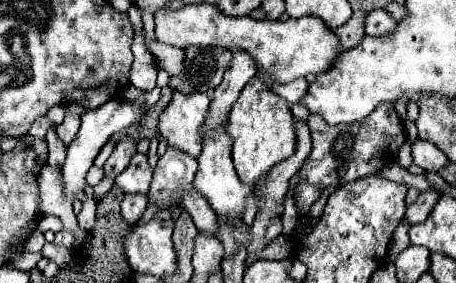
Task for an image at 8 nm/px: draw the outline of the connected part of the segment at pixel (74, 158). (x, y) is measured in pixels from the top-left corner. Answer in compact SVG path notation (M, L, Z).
M112 99L112 101L104 103L104 107L90 109L82 115L82 127L80 127L76 139L72 141L72 145L68 147L68 157L66 157L64 167L62 167L62 185L64 185L64 193L66 193L68 199L76 199L76 195L80 191L84 191L86 173L92 167L98 151L106 145L106 141L114 133L118 133L118 131L130 127L134 121L138 121L144 115L144 111L146 109L142 107L142 103L132 103L132 101L126 101L126 99Z

